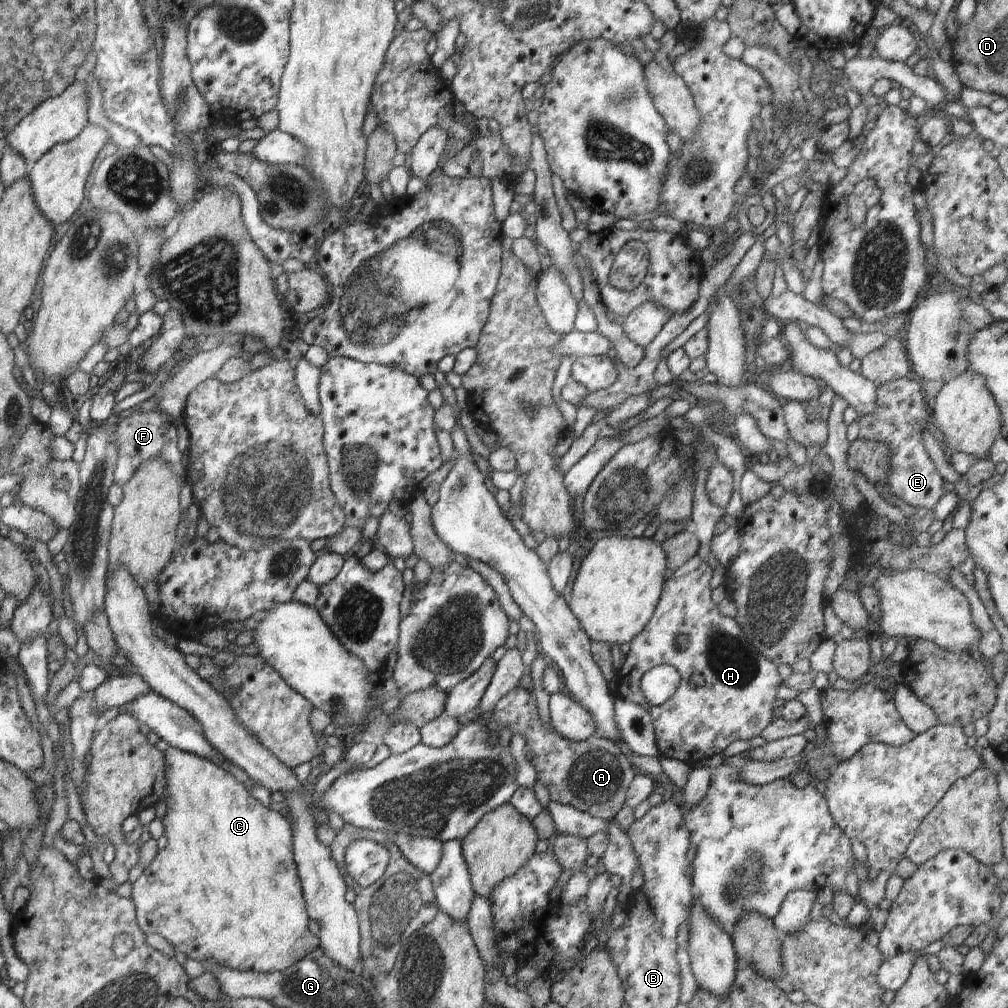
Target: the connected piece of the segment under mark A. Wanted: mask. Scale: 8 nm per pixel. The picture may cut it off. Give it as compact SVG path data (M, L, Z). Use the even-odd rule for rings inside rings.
M520 685L502 696L493 710L492 720L500 726L499 730L506 727L512 736L521 734L526 739L526 745L529 744L533 755L530 762L536 770L536 778L548 789L550 802L574 806L601 820L614 820L636 776L632 764L622 754L618 744L598 734L585 742L563 738L552 724L542 723L536 697Z

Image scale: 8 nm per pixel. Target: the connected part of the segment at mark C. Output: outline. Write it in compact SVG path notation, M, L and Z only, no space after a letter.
M175 747L164 751L166 758L165 780L168 784L167 810L161 818L164 825L164 834L168 839L168 845L164 850L158 850L150 866L144 869L142 875L132 885L132 897L136 908L136 923L142 933L157 934L165 938L177 951L185 954L193 960L213 959L223 966L234 968L234 970L255 971L262 973L282 972L298 963L304 956L310 955L316 948L321 946L318 936L310 932L308 924L310 916L306 911L306 900L302 893L300 876L294 854L292 854L292 830L288 820L278 812L278 808L269 806L265 808L262 804L247 792L246 788L238 782L227 770L220 768L211 761L198 756L183 752Z

